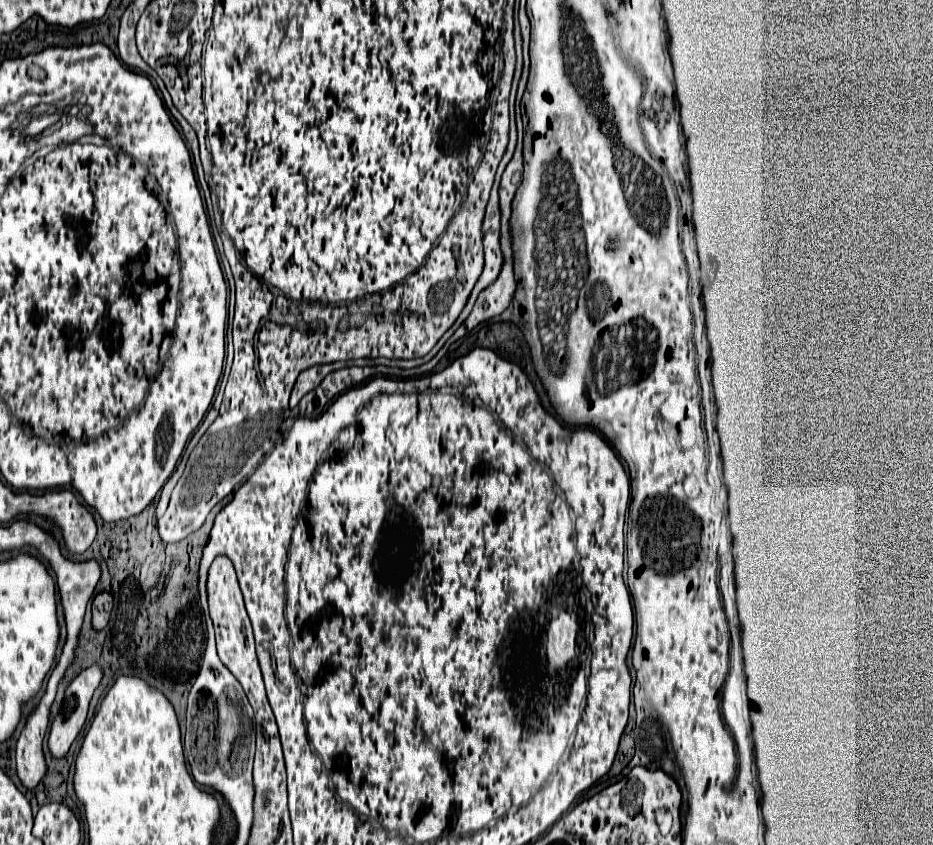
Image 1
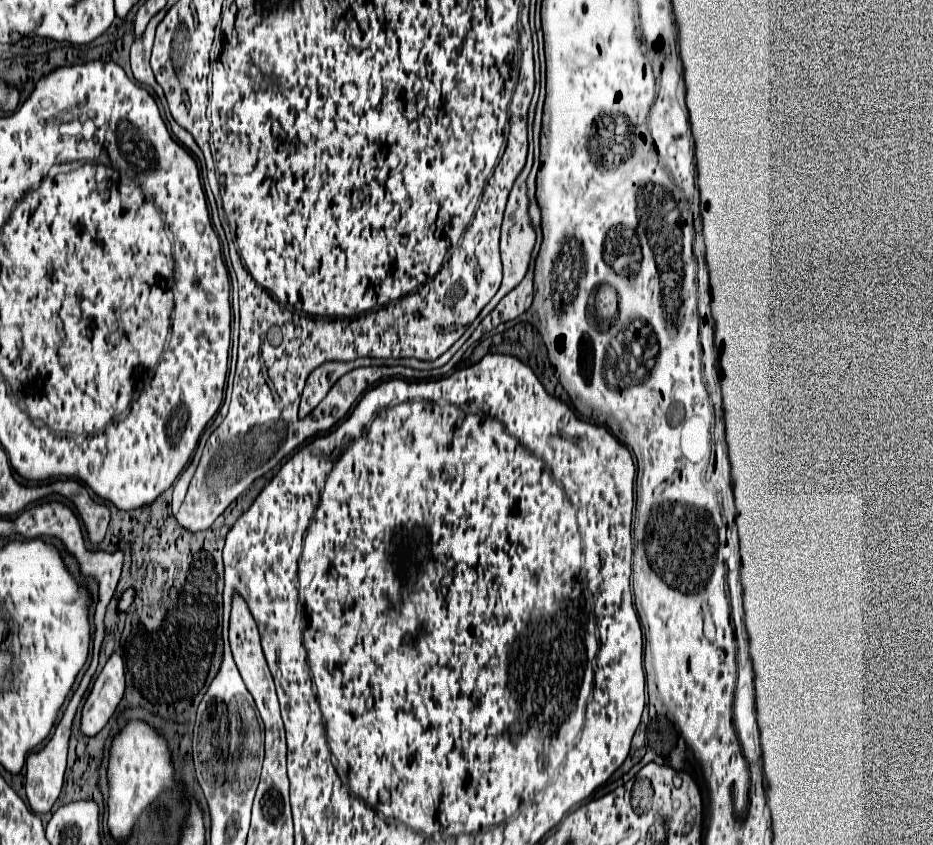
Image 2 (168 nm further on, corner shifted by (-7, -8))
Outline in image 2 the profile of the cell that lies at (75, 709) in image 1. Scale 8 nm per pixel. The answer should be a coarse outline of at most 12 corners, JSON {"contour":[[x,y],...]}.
{"contour":[[114,653],[82,709],[82,731],[104,729],[124,697],[124,661]]}

